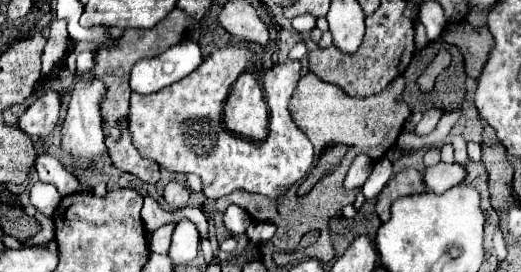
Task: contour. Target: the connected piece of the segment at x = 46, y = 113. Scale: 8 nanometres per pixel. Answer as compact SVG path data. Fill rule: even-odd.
M56 91L42 93L20 117L18 127L30 137L48 137L60 119L60 95Z

